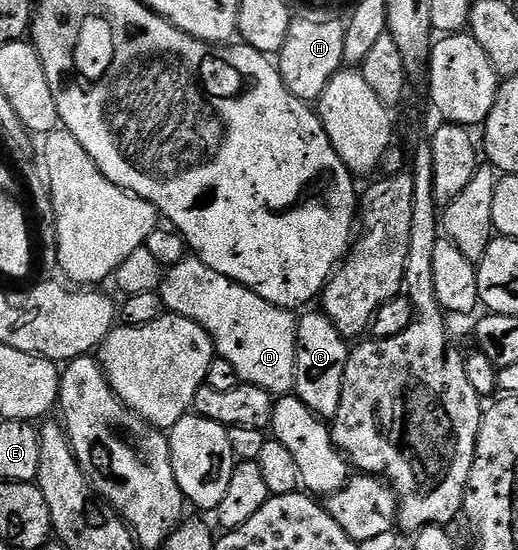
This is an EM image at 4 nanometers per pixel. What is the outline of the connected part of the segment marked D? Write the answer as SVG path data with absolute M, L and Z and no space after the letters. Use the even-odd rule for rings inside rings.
M185 257L178 265L167 268L164 280L160 282L160 296L164 302L165 312L181 315L206 329L212 339L215 354L230 361L242 383L261 387L273 397L293 394L296 390L296 320L297 316L289 308L279 307L254 293L251 287L234 283L222 273L214 273L210 265L201 259Z

